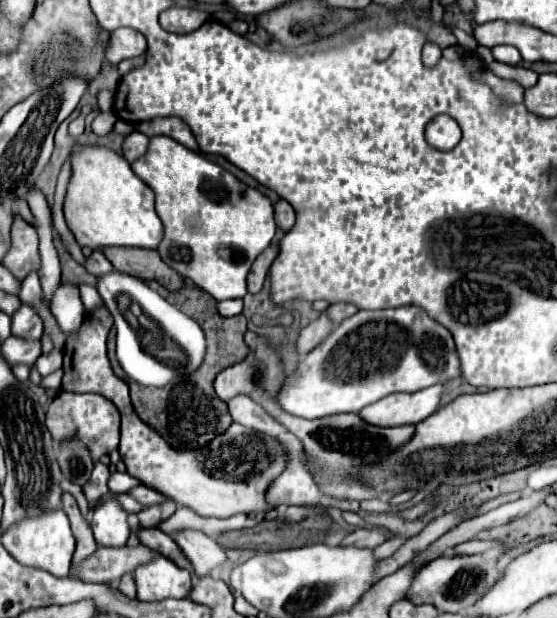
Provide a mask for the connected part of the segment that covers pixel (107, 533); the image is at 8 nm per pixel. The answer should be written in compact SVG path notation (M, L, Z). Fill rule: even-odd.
M107 494L93 510L91 528L103 546L125 546L129 538L129 512L119 504L117 494Z

